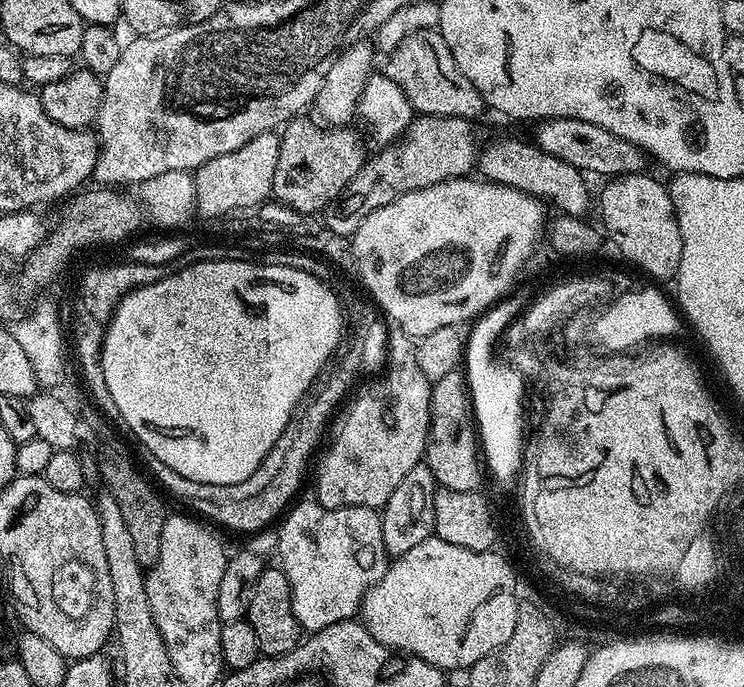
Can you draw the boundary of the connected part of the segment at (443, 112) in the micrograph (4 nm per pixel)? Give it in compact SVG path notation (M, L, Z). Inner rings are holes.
M439 34L407 36L394 51L387 53L385 60L388 61L382 68L383 75L389 76L402 90L402 94L406 94L413 113L475 121L476 116L486 112L486 105L478 90L470 78L458 70L454 54L450 54Z

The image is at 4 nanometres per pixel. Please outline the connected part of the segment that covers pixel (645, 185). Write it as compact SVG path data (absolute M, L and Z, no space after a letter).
M649 174L618 176L607 181L600 192L600 220L603 231L616 243L616 248L632 264L660 280L671 281L675 277L682 258L682 234L678 230L678 218L667 187L659 184Z

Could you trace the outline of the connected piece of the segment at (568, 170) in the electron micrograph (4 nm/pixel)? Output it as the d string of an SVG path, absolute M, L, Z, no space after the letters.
M496 140L479 149L478 172L483 179L493 184L505 184L538 200L550 202L557 213L565 216L585 215L588 208L588 184L585 173L574 166L562 162L562 158L554 158L554 154L546 154L535 143L524 140Z

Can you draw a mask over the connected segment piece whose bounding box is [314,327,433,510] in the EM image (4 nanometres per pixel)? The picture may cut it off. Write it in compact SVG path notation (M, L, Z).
M393 327L388 333L388 354L382 371L372 378L369 384L362 384L359 385L360 393L358 388L351 397L352 405L350 400L343 409L344 417L341 418L336 433L334 433L335 428L331 433L332 445L329 446L328 452L321 451L314 464L314 472L316 468L314 499L323 508L360 506L383 509L390 494L398 490L398 482L402 482L402 478L406 478L406 474L410 474L410 470L414 470L414 466L424 460L424 448L428 444L430 430L430 394L433 381L428 380L418 366L416 340L406 335L402 329Z

